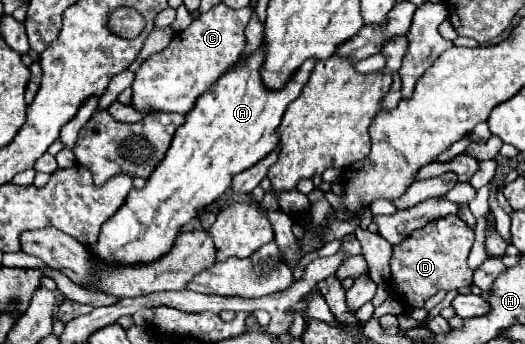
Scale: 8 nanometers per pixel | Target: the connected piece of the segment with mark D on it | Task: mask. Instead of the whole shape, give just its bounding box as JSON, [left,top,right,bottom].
[390,216,474,308]

